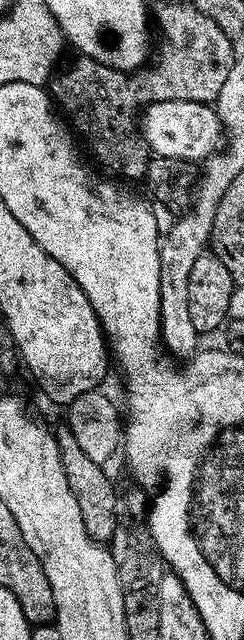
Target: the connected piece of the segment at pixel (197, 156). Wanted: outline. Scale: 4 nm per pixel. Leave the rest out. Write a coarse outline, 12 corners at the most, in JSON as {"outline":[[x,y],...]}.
{"outline":[[153,101],[140,128],[153,156],[205,162],[224,141],[205,101]]}

